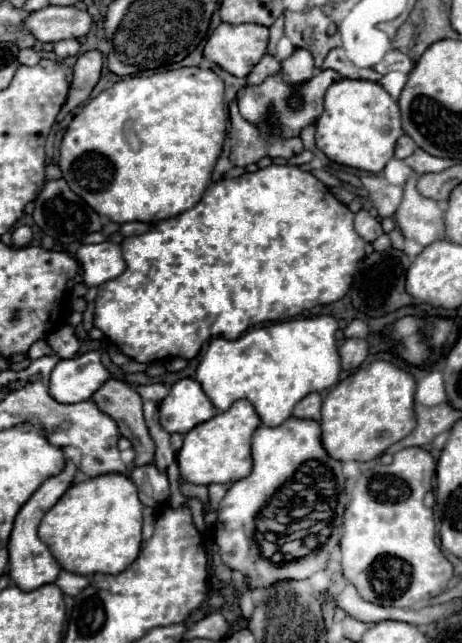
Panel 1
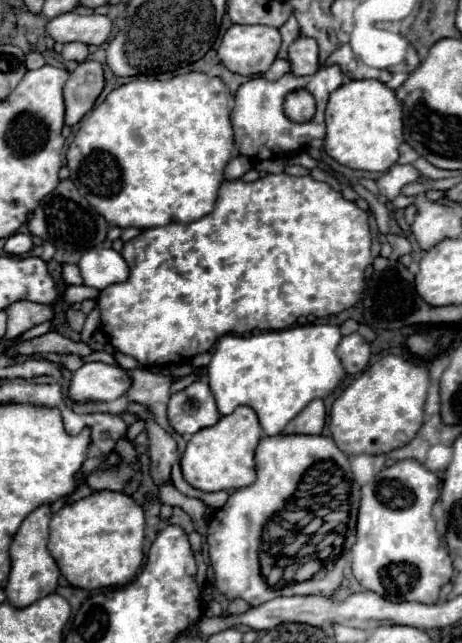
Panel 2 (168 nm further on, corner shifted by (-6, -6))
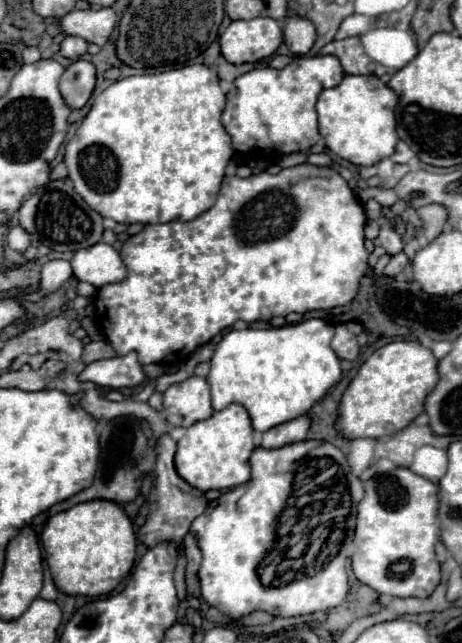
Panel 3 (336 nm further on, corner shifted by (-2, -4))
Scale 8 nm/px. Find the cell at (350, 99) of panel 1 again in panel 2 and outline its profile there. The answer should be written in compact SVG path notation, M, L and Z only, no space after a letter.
M350 80L330 94L324 150L338 164L352 170L386 172L398 162L402 142L402 104L386 84L378 80Z

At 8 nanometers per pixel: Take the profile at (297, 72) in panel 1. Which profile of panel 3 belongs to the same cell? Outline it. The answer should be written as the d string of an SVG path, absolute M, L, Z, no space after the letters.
M288 16L284 20L284 42L292 54L302 56L306 54L316 40L314 24L300 16Z

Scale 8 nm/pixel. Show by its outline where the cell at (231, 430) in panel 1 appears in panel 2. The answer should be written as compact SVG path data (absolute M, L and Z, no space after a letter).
M238 406L232 414L222 416L218 424L212 428L202 428L196 436L190 438L186 452L182 454L180 466L184 480L202 492L218 492L218 490L238 490L252 480L256 480L254 468L254 450L260 440L262 428L258 416L248 406Z

